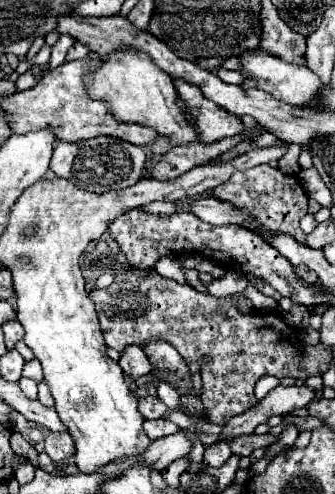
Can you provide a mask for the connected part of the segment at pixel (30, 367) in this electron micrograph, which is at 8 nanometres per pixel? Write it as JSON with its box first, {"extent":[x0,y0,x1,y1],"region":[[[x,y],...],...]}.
{"extent":[23,358,43,380],"region":[[[37,358],[25,362],[23,376],[25,376],[25,378],[33,378],[33,380],[43,380],[43,370],[41,370],[41,364],[39,364]]]}

